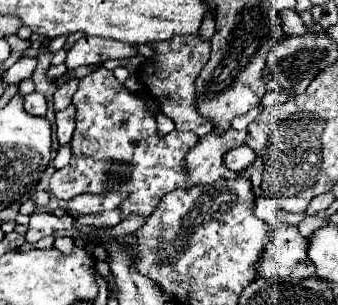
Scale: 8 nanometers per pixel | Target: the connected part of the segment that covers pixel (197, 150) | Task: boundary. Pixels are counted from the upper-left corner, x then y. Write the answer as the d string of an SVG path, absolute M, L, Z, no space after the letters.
M227 129L221 135L213 131L201 137L199 143L185 157L185 173L187 173L185 187L191 189L195 185L211 185L219 179L237 177L237 173L223 167L223 155L229 149L243 145L245 139L247 131L235 131L235 129Z

